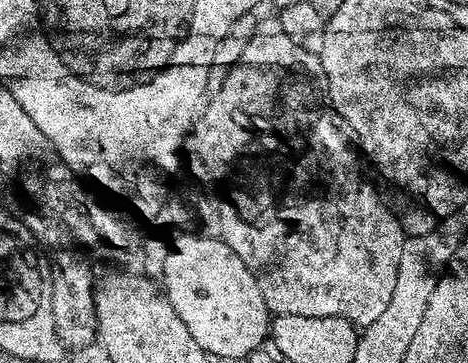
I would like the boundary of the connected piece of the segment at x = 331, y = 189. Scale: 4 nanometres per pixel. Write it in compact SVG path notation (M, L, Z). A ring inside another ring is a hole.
M263 18L258 21L256 32L249 39L249 44L245 47L244 53L241 54L240 60L230 67L216 88L219 89L216 90L215 97L212 100L210 97L202 105L193 125L193 137L195 136L195 150L193 152L206 168L206 175L210 179L215 179L223 187L224 194L227 195L218 205L218 235L239 255L241 262L245 262L245 266L253 274L257 286L261 286L261 298L265 298L268 313L275 316L281 314L340 316L351 321L360 329L367 328L374 319L381 315L385 306L389 306L389 298L393 298L393 289L397 286L397 266L401 262L405 233L400 217L396 213L394 216L383 205L378 190L363 177L363 172L359 169L360 157L357 155L352 133L345 127L339 111L331 104L329 82L325 78L325 70L321 66L318 55L299 46L286 32L282 19L265 20ZM289 140L301 140L301 142L307 142L307 146L297 146L297 148L285 146L285 150L283 150L283 142L289 142ZM257 204L263 204L265 208L261 212L257 212L255 210Z

